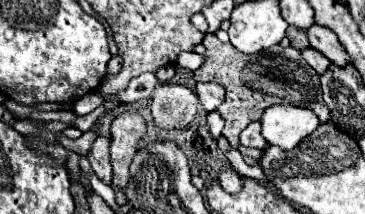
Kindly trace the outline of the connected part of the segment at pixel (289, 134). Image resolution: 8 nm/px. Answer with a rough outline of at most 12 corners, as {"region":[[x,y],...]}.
{"region":[[280,104],[260,118],[268,144],[292,150],[320,120]]}

